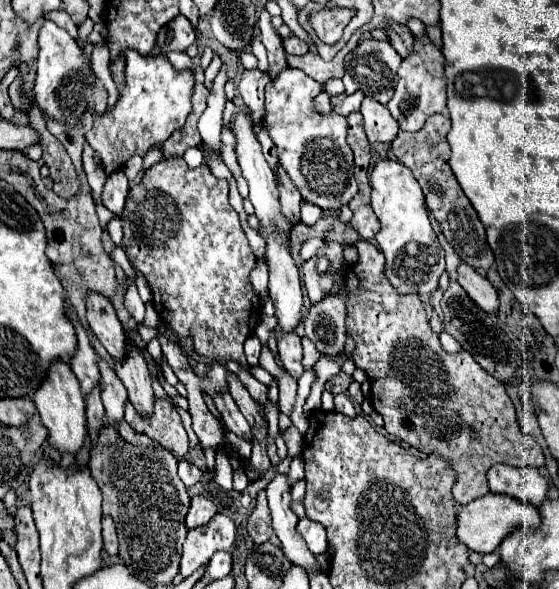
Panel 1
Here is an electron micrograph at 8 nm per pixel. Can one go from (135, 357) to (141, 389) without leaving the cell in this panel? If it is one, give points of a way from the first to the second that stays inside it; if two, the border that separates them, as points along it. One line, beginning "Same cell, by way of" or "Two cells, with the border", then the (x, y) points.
Same cell, by way of (140, 373)

